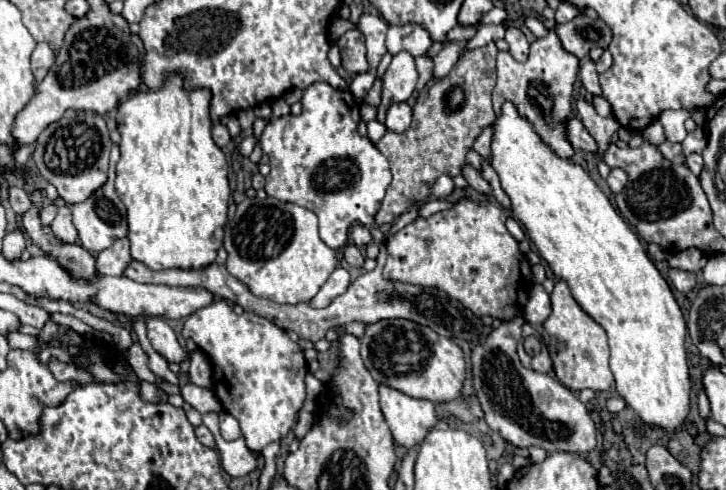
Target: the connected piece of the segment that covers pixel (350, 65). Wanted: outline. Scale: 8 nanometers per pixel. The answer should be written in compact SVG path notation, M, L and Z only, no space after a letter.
M359 29L347 31L339 37L337 41L339 49L341 49L341 61L347 73L357 75L357 73L365 73L369 69L367 59L365 59L365 37Z

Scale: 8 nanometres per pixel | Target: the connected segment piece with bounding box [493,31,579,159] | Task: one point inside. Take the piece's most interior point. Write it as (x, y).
(541, 88)

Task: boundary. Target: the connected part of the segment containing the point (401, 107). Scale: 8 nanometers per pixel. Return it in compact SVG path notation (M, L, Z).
M391 103L385 117L385 127L389 131L405 131L411 123L411 107L407 103Z

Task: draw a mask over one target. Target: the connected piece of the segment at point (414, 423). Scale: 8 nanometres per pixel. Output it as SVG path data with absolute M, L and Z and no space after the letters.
M385 385L379 387L379 395L381 411L391 427L393 439L407 449L417 449L425 435L439 423L437 409L427 399L409 397Z

